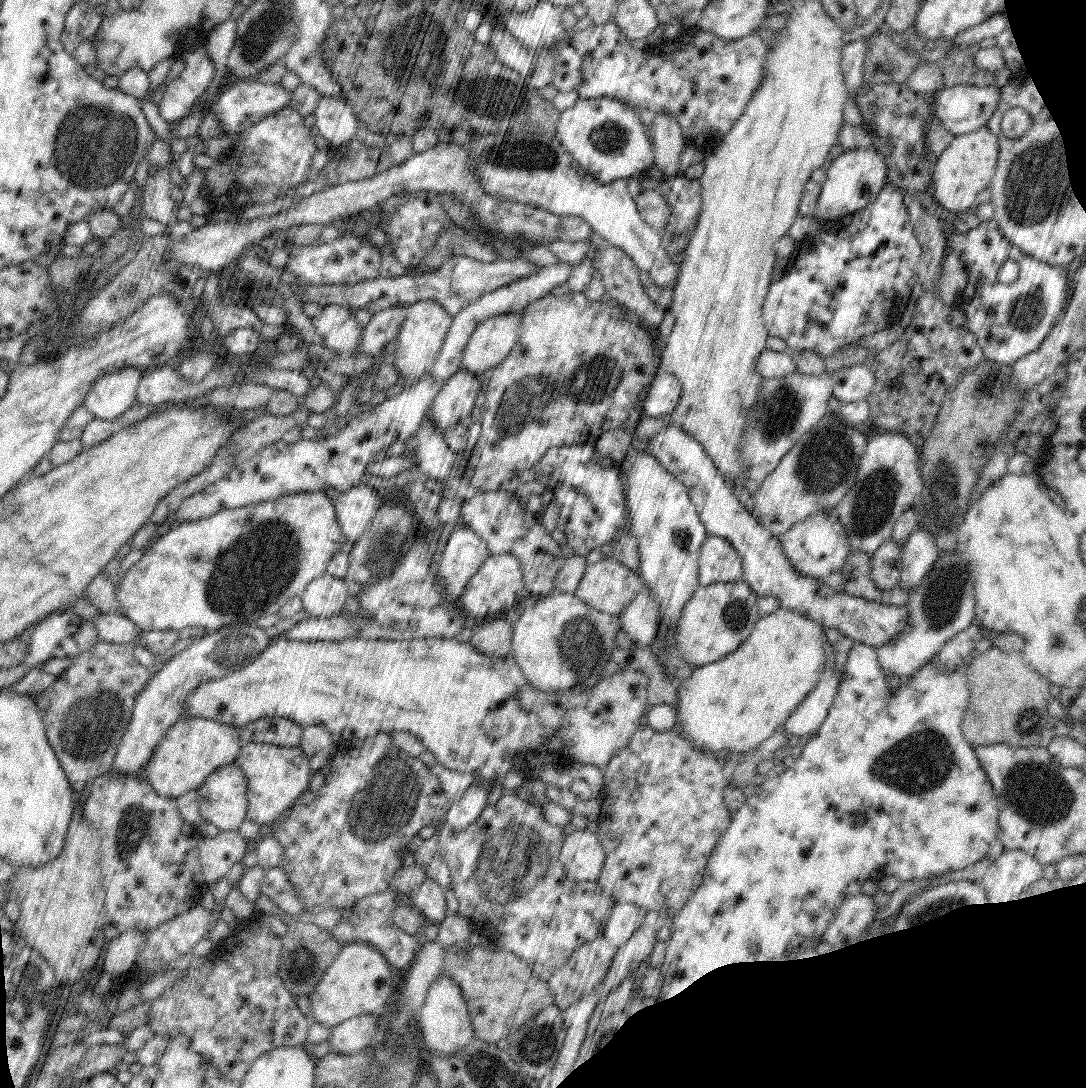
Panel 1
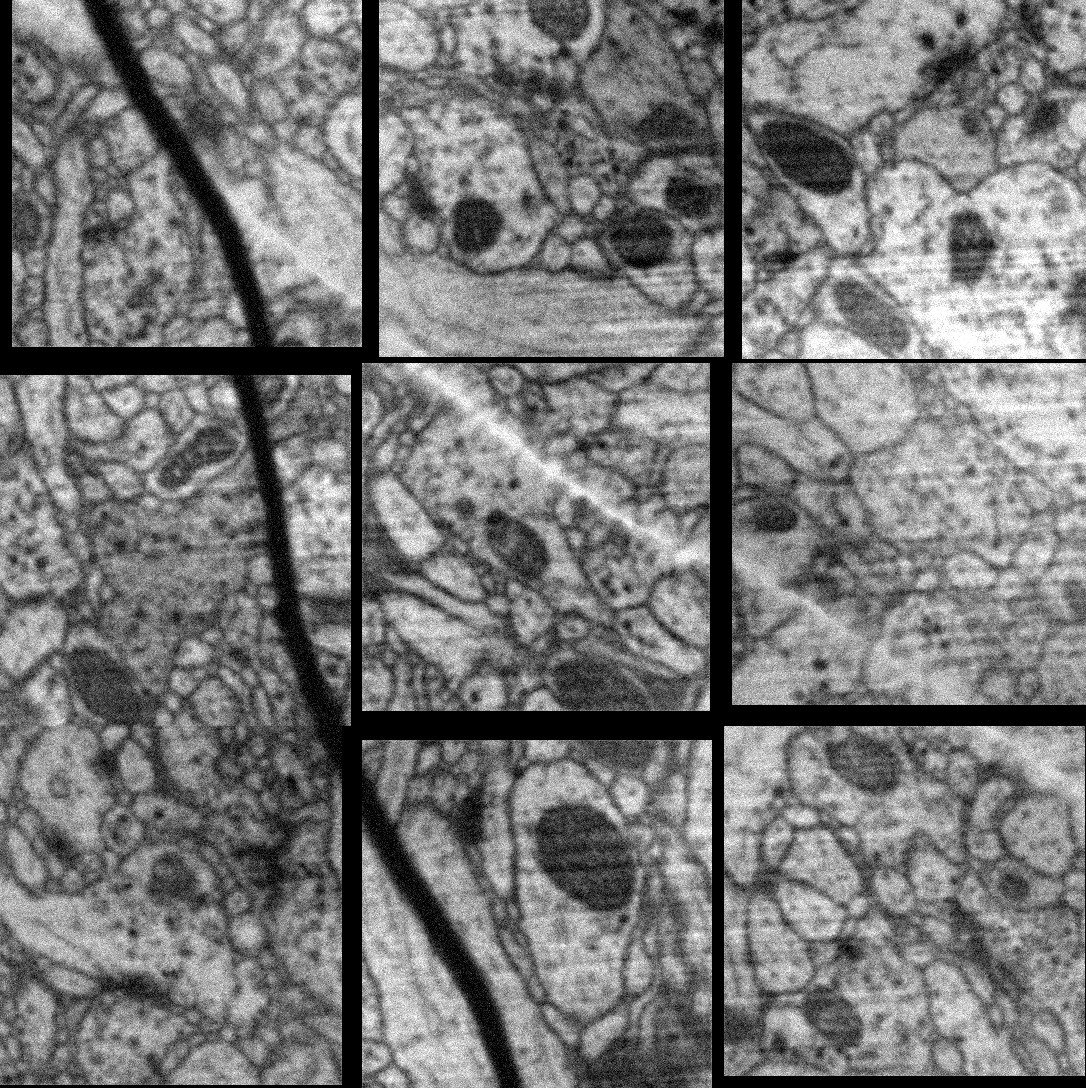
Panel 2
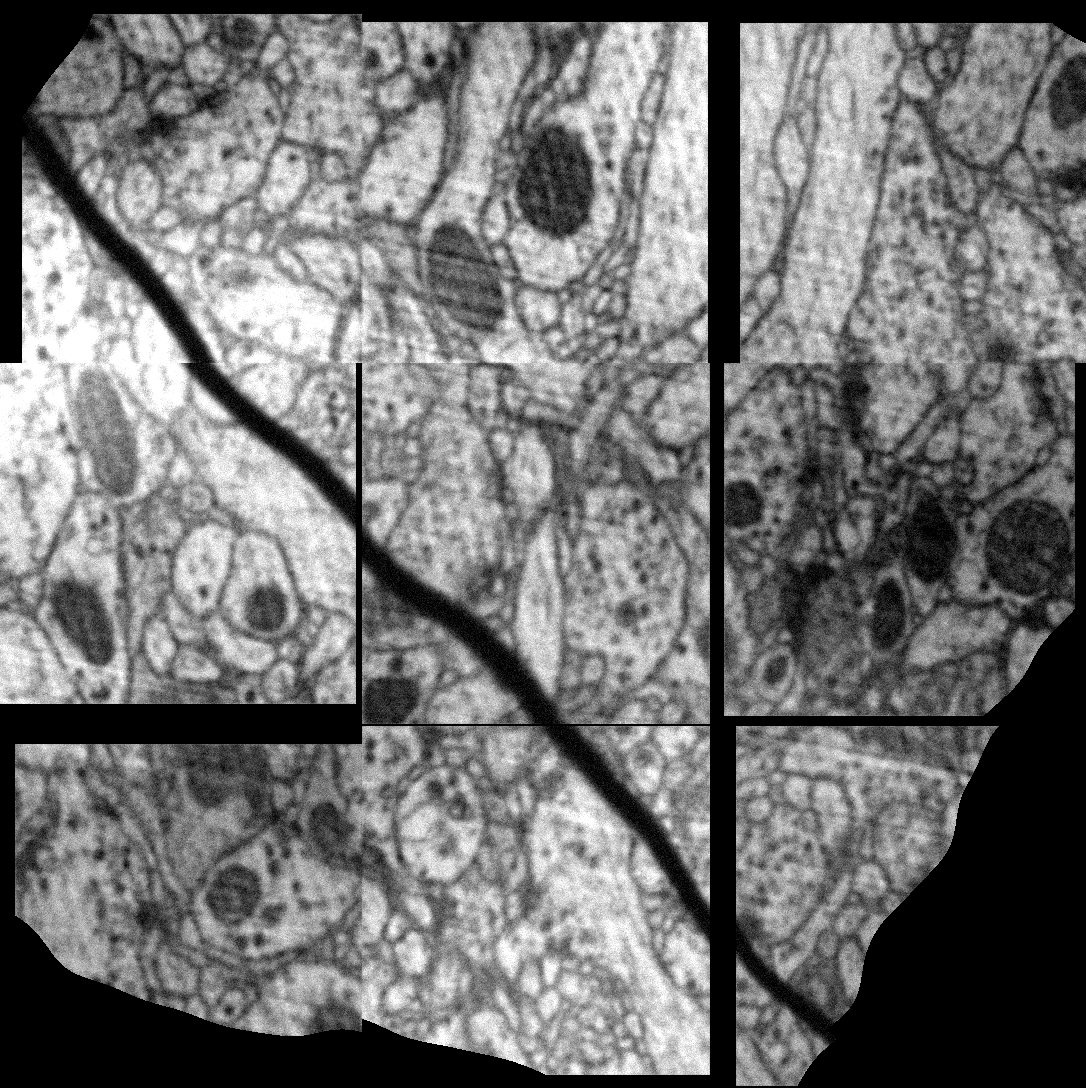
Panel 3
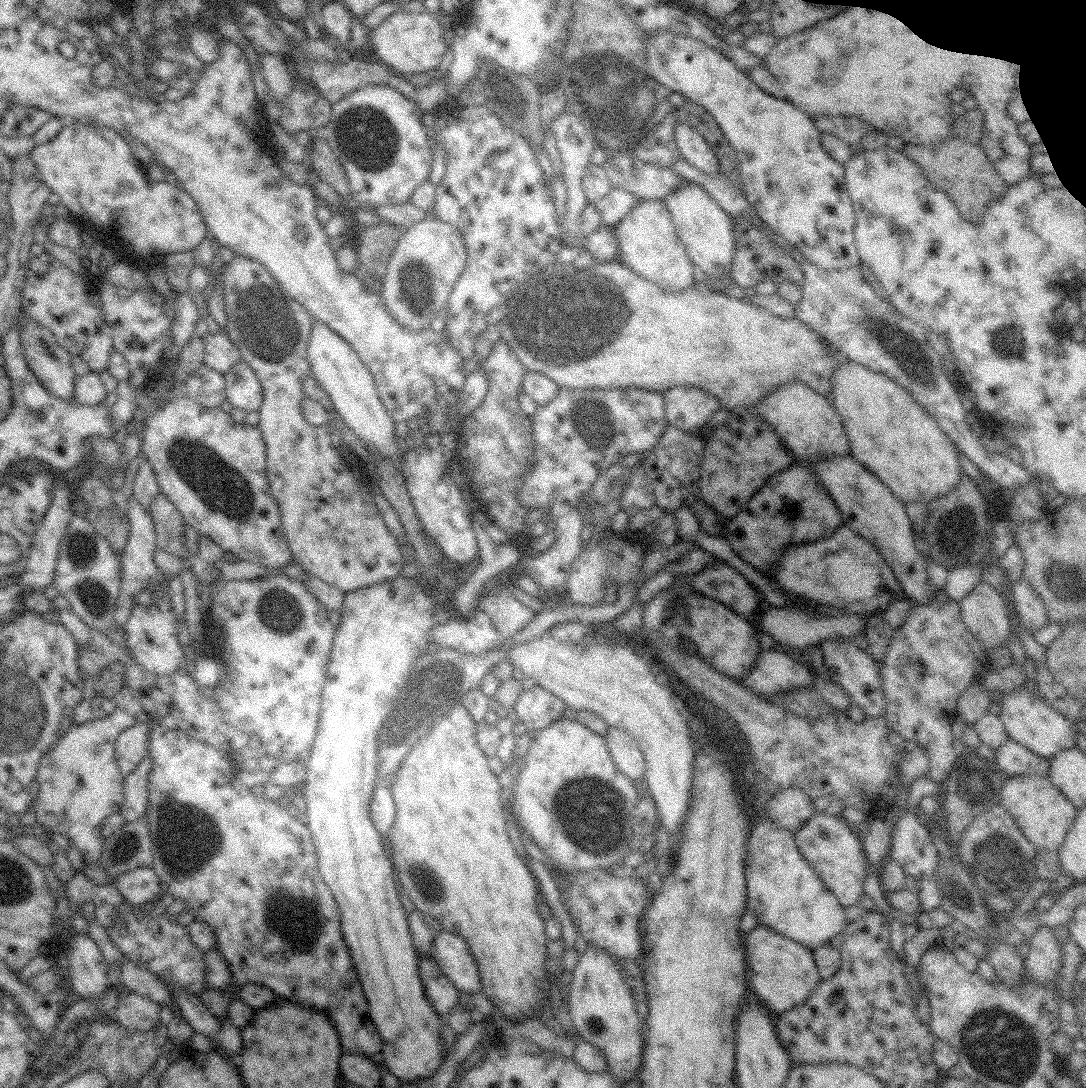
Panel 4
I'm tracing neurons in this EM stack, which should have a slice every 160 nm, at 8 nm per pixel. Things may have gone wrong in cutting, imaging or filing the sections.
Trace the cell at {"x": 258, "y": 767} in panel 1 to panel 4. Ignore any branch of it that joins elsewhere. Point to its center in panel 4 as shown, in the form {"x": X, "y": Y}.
{"x": 830, "y": 847}

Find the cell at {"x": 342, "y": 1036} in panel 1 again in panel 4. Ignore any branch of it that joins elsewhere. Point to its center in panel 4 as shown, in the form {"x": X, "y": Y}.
{"x": 1072, "y": 774}

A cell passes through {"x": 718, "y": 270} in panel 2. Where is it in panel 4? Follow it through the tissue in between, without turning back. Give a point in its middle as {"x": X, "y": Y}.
{"x": 706, "y": 230}

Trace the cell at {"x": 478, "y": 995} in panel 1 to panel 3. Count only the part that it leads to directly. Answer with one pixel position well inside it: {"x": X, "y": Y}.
{"x": 75, "y": 70}

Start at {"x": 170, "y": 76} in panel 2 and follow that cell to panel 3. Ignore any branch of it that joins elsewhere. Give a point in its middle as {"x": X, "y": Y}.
{"x": 574, "y": 986}

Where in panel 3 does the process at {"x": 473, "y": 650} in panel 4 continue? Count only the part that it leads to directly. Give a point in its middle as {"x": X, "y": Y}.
{"x": 661, "y": 463}

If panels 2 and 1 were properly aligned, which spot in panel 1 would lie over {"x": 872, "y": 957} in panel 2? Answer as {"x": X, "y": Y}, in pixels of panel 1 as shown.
{"x": 202, "y": 854}

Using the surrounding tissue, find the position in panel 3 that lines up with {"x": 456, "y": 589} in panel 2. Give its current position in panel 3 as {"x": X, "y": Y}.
{"x": 535, "y": 429}

